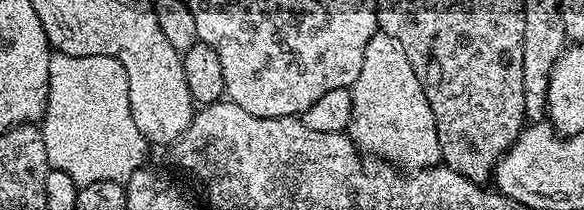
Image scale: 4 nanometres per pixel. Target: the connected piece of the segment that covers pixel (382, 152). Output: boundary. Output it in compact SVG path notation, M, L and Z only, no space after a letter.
M378 33L373 35L371 41L367 41L367 49L363 53L363 69L359 69L359 77L351 90L353 96L347 134L358 151L374 160L392 163L398 169L411 171L419 171L423 167L436 167L441 163L435 113L431 113L431 105L427 105L427 97L423 97L423 85L419 85L403 49L394 39Z

